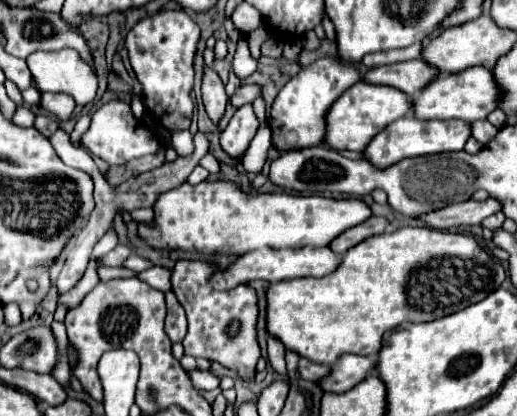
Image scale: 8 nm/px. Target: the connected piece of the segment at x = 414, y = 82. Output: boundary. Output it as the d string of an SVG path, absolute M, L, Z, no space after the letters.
M413 59L413 61L373 67L365 73L365 81L377 83L377 85L387 85L387 87L397 87L399 91L413 95L415 91L419 93L435 75L437 75L437 71L433 67L429 67L425 61Z

